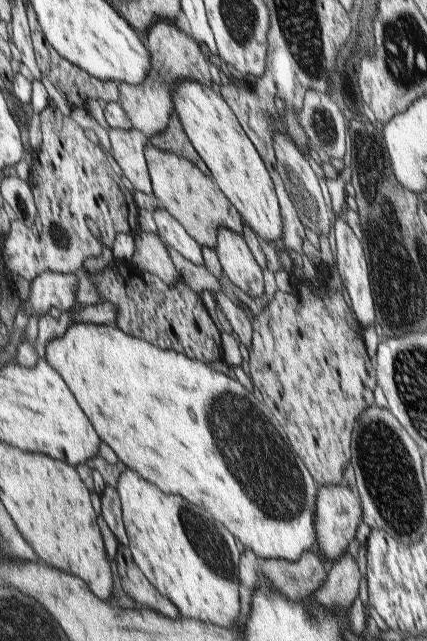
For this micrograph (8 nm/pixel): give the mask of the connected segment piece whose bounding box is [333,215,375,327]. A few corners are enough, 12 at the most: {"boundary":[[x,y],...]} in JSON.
{"boundary":[[333,218],[336,268],[360,325],[374,327],[362,242]]}

